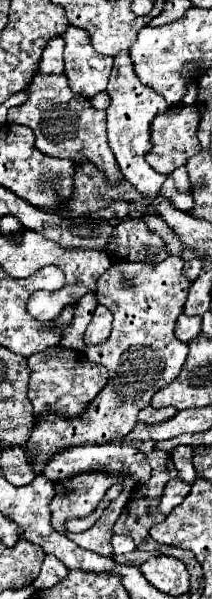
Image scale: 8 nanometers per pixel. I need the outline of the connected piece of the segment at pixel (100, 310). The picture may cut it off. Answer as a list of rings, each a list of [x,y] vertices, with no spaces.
[[[98,305],[92,315],[92,321],[84,333],[84,341],[86,343],[106,341],[106,337],[110,335],[110,325],[112,325],[112,313],[104,305]]]

